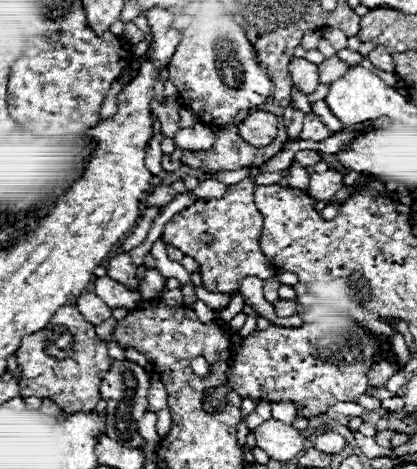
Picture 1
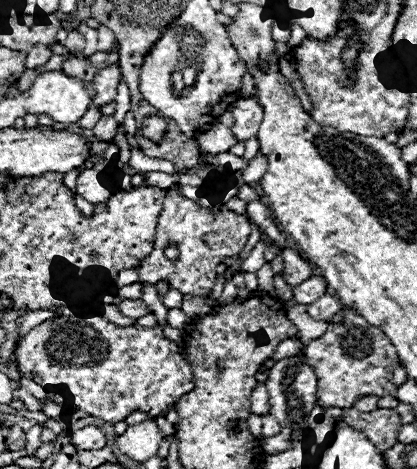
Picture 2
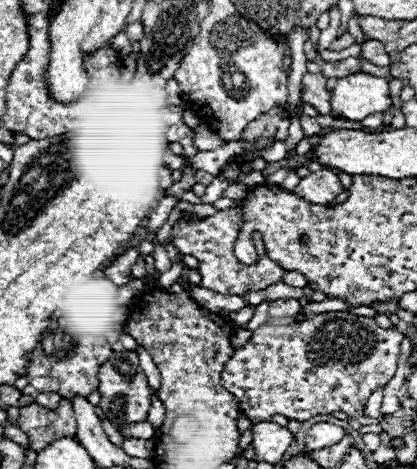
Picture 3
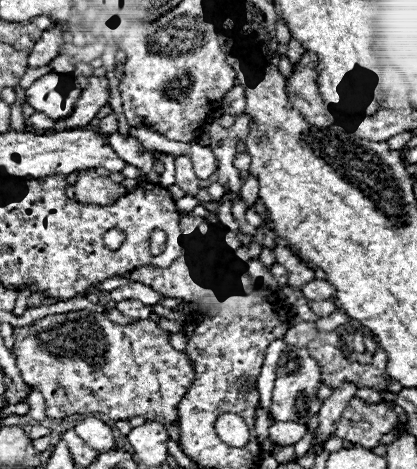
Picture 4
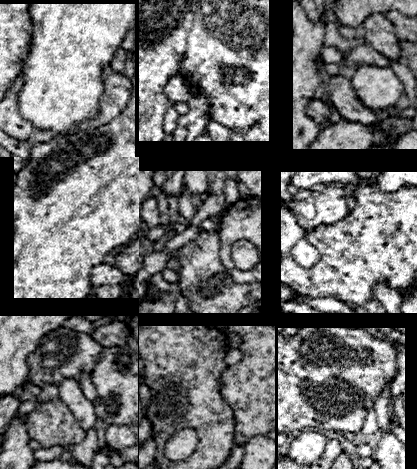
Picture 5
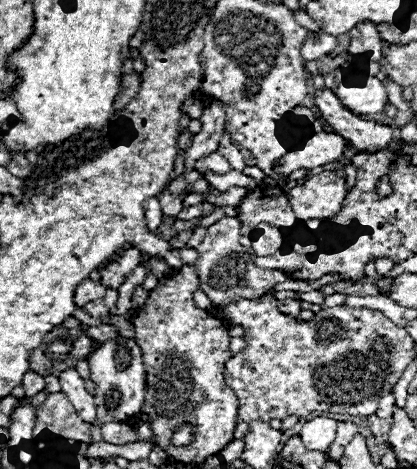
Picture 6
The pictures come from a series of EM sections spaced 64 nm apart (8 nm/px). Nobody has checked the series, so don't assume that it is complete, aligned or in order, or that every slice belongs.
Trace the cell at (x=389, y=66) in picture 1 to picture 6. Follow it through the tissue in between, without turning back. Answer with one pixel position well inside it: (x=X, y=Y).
(x=365, y=40)

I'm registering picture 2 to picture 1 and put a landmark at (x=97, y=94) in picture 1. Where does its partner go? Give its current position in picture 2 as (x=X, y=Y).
(x=319, y=94)

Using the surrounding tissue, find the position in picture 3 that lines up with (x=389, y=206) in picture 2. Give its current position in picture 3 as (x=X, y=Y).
(x=27, y=206)

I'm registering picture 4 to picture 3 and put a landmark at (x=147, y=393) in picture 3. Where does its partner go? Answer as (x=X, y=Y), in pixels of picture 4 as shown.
(x=269, y=393)

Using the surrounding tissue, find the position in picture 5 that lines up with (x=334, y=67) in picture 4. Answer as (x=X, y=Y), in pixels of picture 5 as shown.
(x=77, y=71)

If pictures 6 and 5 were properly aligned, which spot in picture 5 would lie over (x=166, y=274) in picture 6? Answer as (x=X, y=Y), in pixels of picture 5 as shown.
(x=149, y=289)

